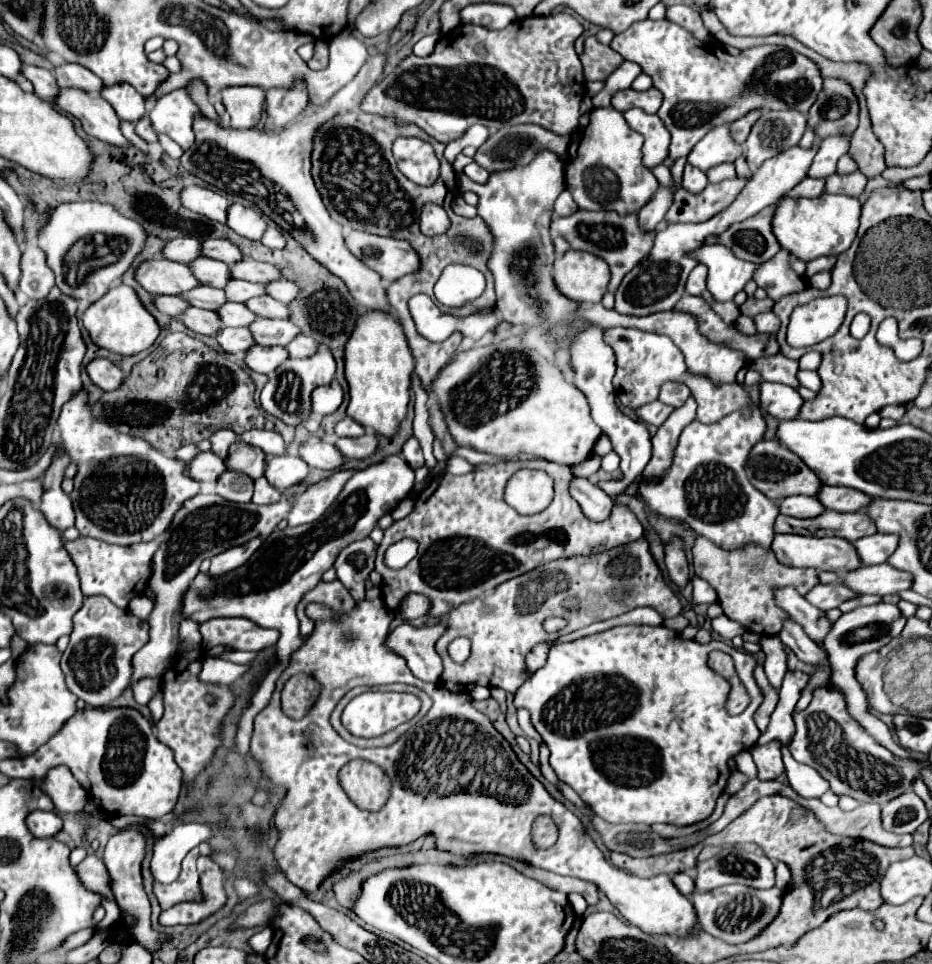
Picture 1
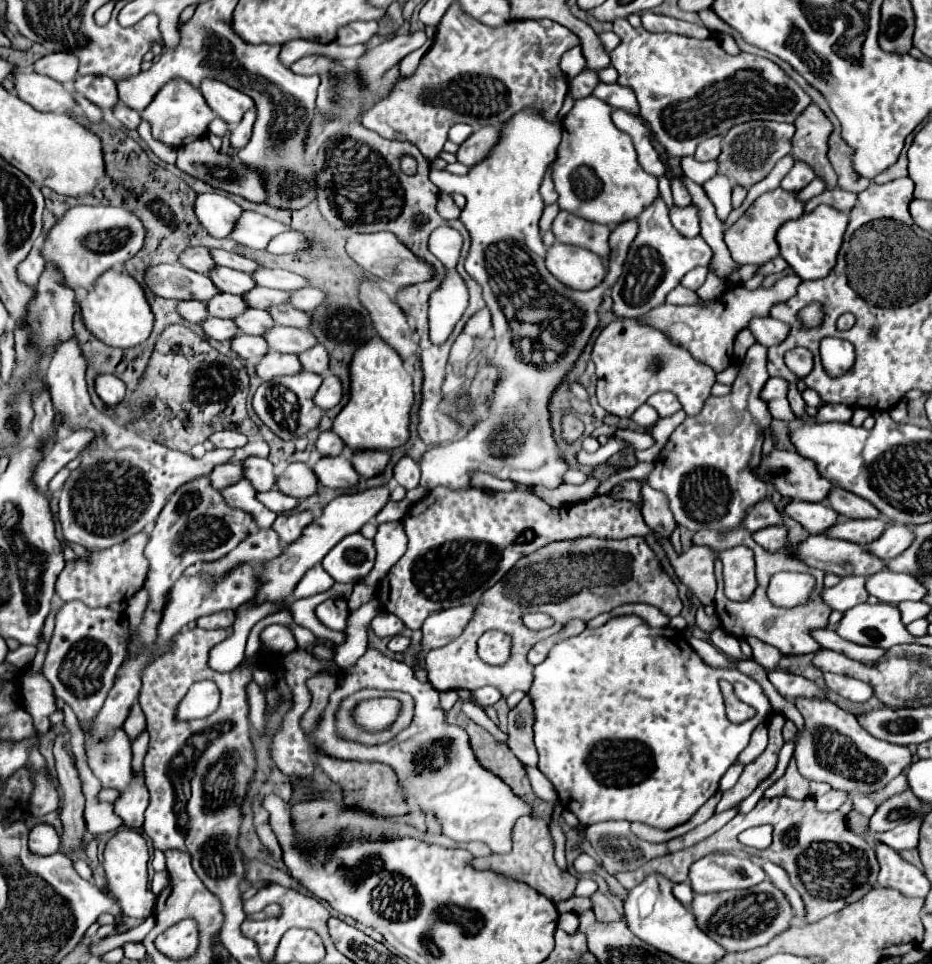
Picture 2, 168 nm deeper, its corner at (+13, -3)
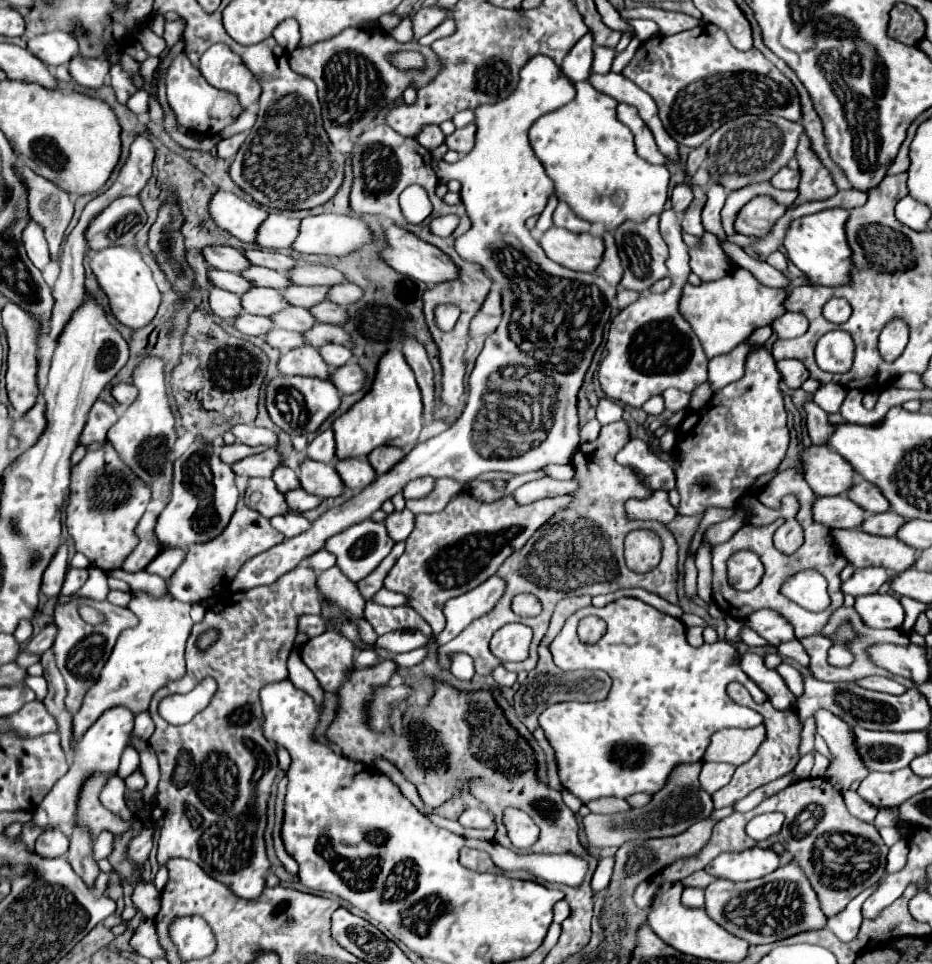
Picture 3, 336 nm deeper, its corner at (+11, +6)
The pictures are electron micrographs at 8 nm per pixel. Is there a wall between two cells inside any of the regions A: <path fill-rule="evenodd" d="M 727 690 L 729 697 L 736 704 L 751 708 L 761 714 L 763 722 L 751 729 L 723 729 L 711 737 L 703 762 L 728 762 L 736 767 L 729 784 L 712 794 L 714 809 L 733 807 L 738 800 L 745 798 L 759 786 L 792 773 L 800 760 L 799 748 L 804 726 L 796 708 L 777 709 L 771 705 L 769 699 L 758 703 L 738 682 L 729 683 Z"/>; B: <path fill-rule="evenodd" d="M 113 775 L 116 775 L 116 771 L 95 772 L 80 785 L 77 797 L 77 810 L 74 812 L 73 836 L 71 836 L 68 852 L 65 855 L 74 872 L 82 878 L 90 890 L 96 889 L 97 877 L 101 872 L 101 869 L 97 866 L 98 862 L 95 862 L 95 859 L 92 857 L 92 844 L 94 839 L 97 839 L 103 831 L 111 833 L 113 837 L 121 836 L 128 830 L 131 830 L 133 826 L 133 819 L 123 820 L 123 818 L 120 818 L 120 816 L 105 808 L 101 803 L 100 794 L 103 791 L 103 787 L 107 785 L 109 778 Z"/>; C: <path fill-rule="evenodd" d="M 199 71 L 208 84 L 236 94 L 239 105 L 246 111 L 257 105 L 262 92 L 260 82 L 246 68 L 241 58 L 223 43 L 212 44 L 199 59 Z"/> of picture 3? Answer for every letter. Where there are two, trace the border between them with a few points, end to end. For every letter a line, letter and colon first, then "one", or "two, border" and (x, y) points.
A: two, border (762, 722), (765, 730), (764, 738), (754, 752), (736, 767)
B: two, border (74, 825), (77, 824), (84, 828), (93, 839)
C: one

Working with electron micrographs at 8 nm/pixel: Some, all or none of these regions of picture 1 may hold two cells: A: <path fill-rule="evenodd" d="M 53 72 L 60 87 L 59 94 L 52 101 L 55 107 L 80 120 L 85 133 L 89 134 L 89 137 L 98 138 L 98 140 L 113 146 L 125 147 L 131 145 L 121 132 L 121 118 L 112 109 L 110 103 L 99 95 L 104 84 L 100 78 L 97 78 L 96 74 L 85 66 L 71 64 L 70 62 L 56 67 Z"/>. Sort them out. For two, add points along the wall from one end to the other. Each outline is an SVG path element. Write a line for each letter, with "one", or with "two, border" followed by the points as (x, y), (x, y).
A: two, border (60, 88), (66, 86), (79, 87), (91, 94), (98, 95)

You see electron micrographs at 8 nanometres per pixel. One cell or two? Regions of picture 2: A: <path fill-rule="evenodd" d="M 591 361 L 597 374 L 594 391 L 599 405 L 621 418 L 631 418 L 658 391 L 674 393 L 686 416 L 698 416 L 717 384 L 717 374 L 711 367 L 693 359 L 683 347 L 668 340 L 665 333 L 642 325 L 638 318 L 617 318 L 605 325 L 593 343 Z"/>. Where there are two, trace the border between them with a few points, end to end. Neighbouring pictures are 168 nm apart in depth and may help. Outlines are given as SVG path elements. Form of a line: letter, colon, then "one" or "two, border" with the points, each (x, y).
A: one

